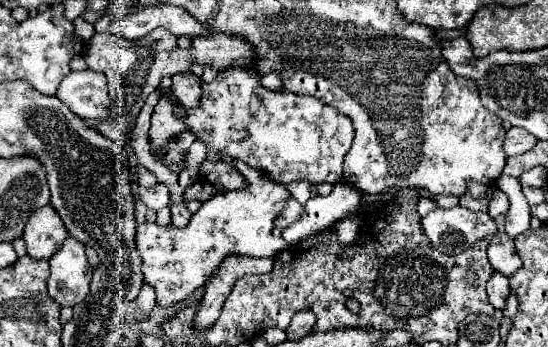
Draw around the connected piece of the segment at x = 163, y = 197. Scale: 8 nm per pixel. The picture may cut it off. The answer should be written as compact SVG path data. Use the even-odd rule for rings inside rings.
M157 184L153 188L139 188L137 196L143 200L147 208L153 208L153 210L161 210L169 206L169 190L165 184Z

